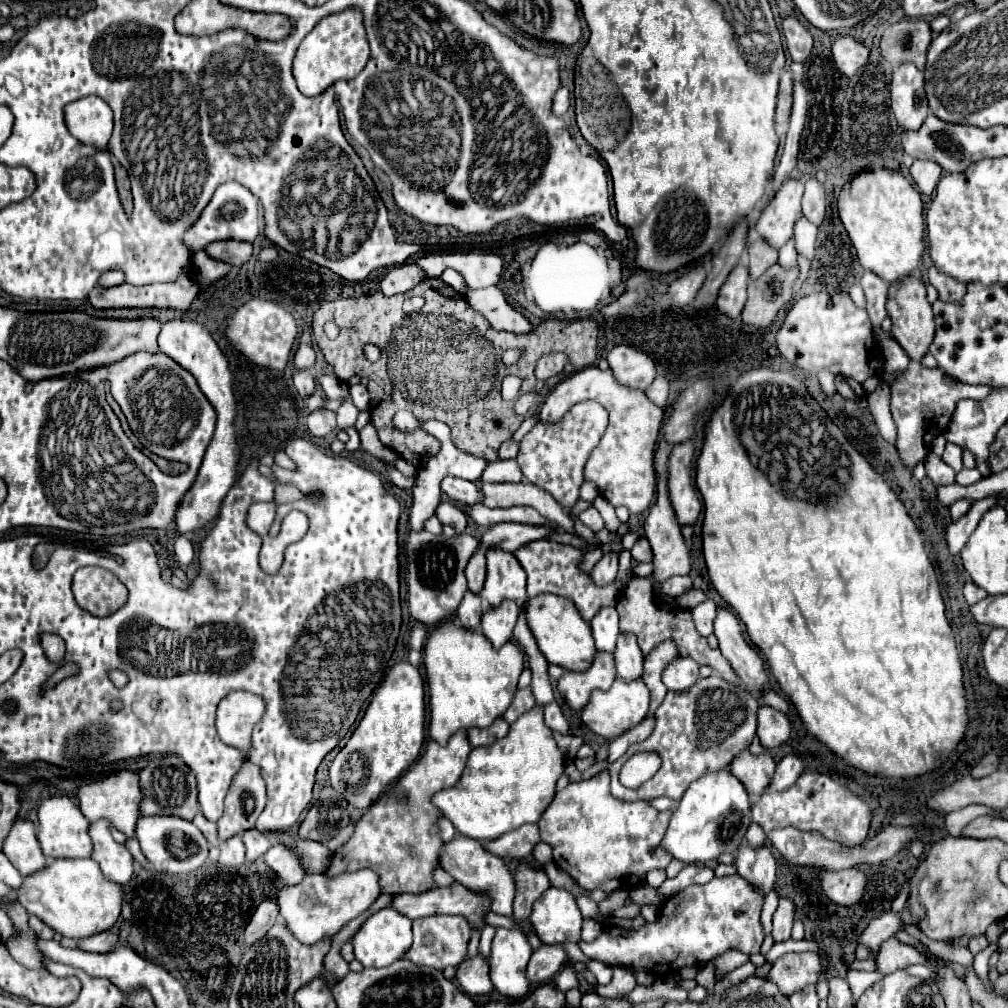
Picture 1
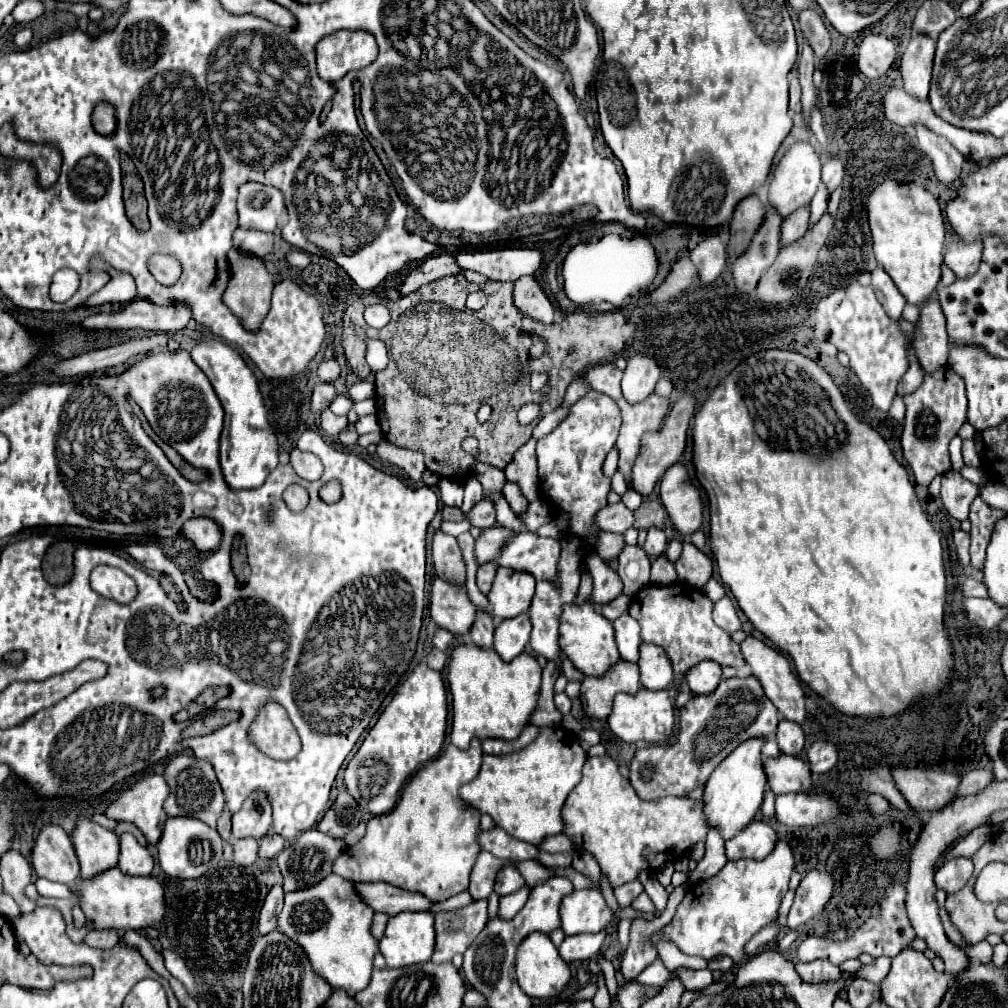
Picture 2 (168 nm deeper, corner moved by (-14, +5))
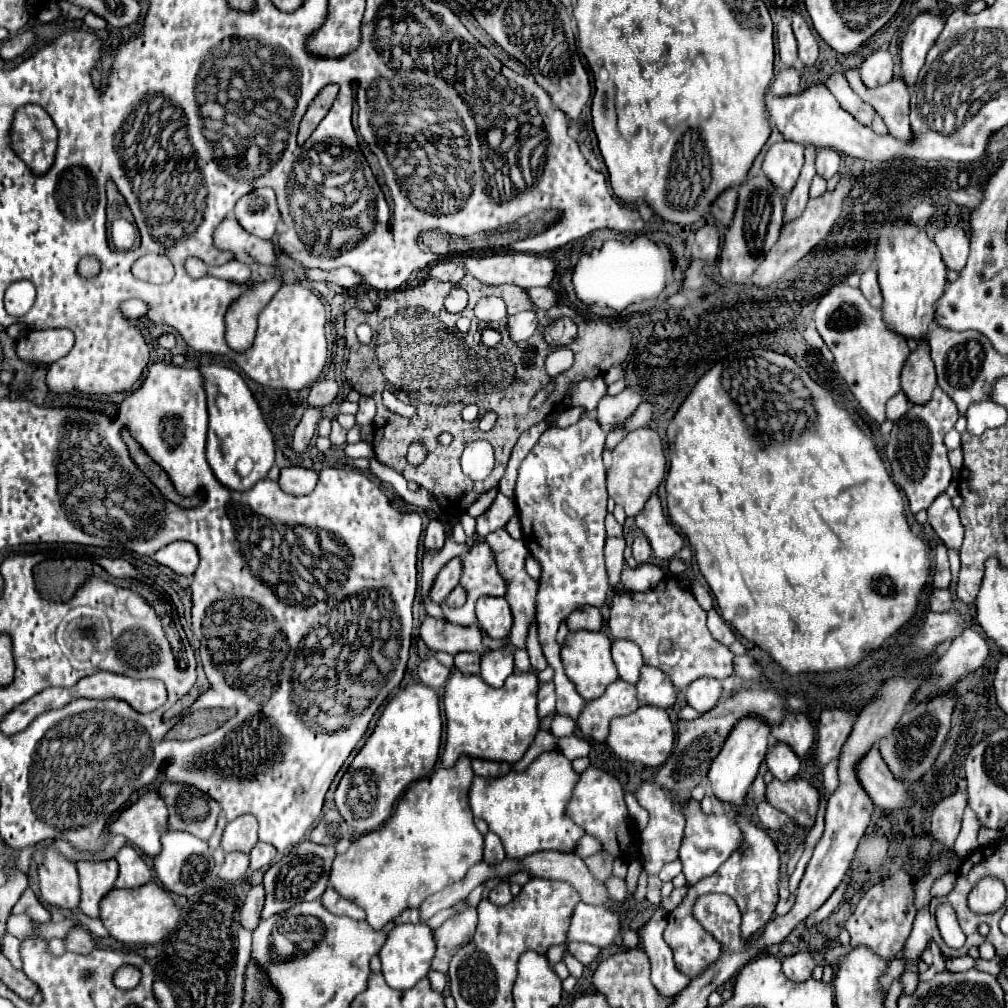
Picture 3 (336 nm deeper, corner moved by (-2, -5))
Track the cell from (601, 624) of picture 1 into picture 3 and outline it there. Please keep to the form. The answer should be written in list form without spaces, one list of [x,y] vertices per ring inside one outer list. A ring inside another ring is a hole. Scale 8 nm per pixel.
[[[614,639],[612,641],[612,659],[616,663],[620,679],[634,685],[640,677],[640,667],[644,665],[642,653],[636,647],[636,643],[624,641],[624,639]]]

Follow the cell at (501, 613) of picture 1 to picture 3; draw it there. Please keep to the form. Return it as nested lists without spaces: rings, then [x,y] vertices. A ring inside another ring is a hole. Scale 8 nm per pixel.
[[[506,643],[500,649],[488,651],[488,655],[482,657],[480,677],[492,687],[502,687],[506,677],[514,671],[514,651],[516,647],[512,643]]]

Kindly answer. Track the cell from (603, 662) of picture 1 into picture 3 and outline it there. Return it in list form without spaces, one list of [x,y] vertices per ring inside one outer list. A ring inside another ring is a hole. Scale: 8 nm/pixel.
[[[618,679],[616,683],[610,683],[604,695],[600,695],[600,699],[586,701],[576,725],[584,733],[584,737],[606,741],[610,719],[618,715],[628,715],[638,707],[640,703],[636,699],[636,687]]]

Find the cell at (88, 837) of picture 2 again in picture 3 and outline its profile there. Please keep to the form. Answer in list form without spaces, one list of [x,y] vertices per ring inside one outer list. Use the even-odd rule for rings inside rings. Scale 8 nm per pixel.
[[[116,859],[106,861],[78,861],[80,875],[80,911],[88,917],[98,917],[98,903],[114,887],[118,875]]]

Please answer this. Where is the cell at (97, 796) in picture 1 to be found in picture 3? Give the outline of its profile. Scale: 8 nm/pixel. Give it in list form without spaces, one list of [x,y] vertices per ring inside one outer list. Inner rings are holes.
[[[148,791],[126,807],[108,829],[114,835],[124,835],[146,855],[156,857],[160,853],[160,835],[168,831],[166,803],[156,791]]]

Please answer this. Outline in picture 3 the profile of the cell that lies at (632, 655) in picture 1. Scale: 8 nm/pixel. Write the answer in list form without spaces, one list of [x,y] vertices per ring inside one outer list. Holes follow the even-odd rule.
[[[644,665],[636,689],[638,689],[638,701],[642,705],[654,705],[666,709],[676,701],[676,691],[672,687],[672,681],[668,679],[668,675],[664,675],[664,671],[656,671],[656,667]]]

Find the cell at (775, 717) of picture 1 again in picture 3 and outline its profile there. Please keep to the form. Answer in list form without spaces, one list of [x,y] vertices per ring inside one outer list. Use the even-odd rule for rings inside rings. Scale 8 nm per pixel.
[[[786,743],[770,745],[768,755],[766,755],[766,765],[776,779],[788,781],[796,777],[800,771],[800,763],[802,763],[800,757]]]

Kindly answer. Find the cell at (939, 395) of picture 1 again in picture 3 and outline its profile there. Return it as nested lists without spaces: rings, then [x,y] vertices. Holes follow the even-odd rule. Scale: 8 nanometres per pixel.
[[[936,387],[928,403],[910,407],[904,419],[898,419],[894,423],[890,441],[886,445],[886,457],[892,467],[892,477],[904,489],[914,515],[920,509],[928,509],[930,503],[940,493],[944,493],[952,481],[952,465],[948,461],[942,439],[950,429],[954,429],[958,417],[960,413],[956,409],[956,403],[952,403],[952,399],[948,399],[948,395],[940,387]]]

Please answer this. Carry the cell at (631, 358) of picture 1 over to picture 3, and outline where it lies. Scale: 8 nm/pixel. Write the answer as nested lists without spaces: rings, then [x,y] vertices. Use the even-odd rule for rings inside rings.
[[[626,387],[618,395],[606,395],[600,399],[600,403],[596,407],[596,419],[604,429],[608,429],[610,425],[616,425],[616,423],[624,423],[636,411],[640,401],[642,401],[642,397],[636,391],[632,391],[630,387]]]

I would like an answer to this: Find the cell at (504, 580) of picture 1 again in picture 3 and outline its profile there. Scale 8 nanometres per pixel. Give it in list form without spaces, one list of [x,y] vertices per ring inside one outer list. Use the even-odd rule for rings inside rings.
[[[480,597],[476,601],[476,617],[492,639],[504,639],[512,629],[512,611],[504,597]]]

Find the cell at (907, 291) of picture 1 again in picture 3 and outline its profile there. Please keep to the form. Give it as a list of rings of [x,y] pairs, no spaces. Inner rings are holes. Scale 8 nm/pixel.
[[[928,341],[918,343],[918,347],[910,353],[908,363],[904,363],[902,371],[902,391],[906,393],[910,403],[926,403],[932,397],[936,387],[936,371],[932,357],[928,355]]]

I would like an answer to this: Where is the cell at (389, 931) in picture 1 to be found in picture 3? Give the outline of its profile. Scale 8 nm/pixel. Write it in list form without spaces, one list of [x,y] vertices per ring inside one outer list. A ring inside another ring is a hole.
[[[426,923],[418,925],[394,925],[386,933],[384,947],[380,949],[378,957],[382,961],[382,975],[386,983],[394,989],[410,989],[414,987],[422,977],[428,975],[430,963],[436,951],[436,943],[432,937],[432,929]]]

